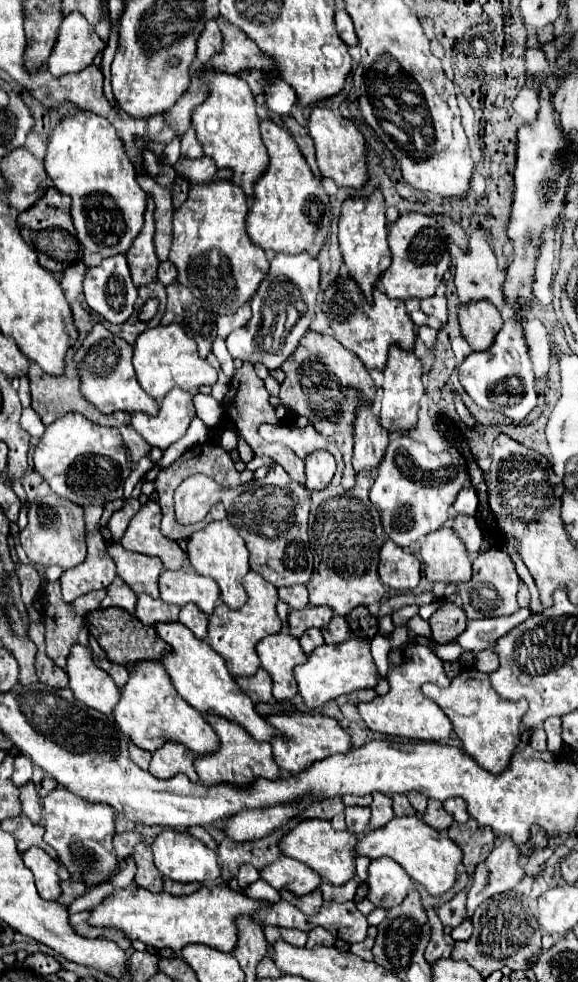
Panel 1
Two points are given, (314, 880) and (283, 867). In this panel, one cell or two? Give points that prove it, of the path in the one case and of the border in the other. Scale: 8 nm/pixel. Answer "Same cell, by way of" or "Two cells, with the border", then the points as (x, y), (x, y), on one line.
Same cell, by way of (299, 872)

